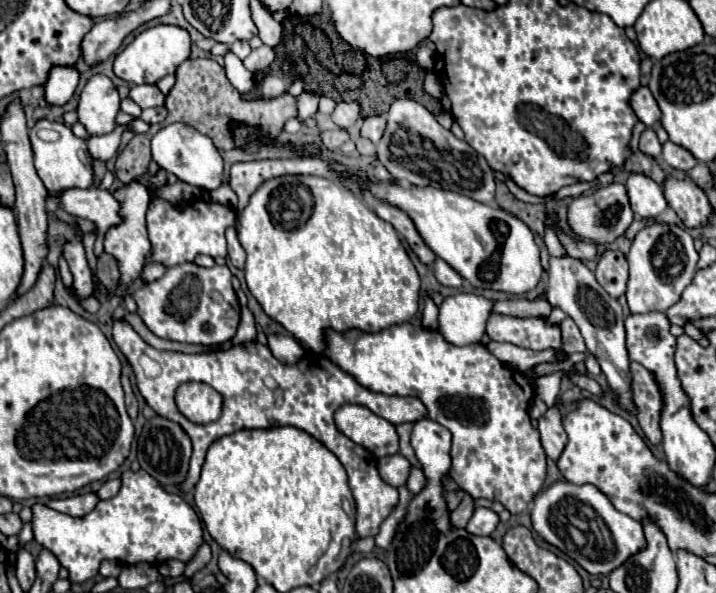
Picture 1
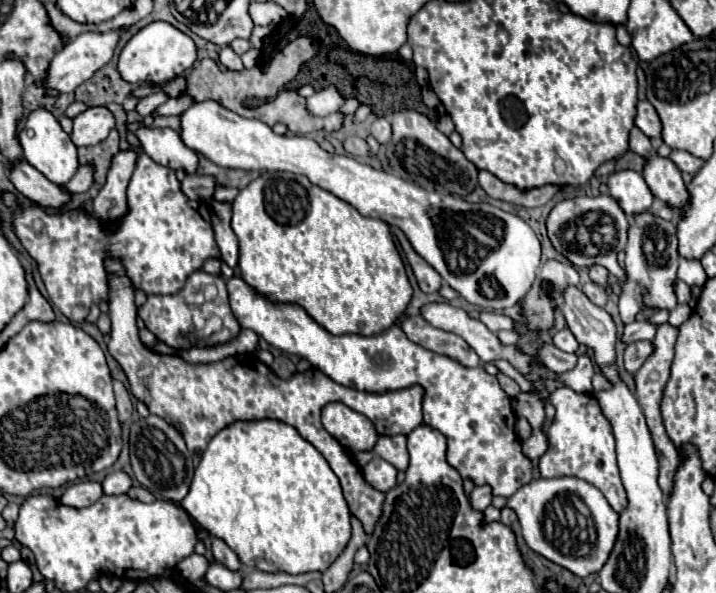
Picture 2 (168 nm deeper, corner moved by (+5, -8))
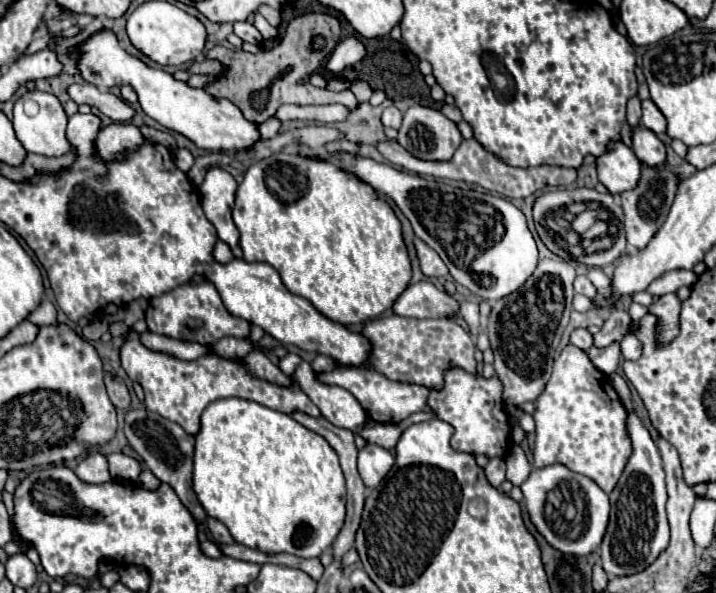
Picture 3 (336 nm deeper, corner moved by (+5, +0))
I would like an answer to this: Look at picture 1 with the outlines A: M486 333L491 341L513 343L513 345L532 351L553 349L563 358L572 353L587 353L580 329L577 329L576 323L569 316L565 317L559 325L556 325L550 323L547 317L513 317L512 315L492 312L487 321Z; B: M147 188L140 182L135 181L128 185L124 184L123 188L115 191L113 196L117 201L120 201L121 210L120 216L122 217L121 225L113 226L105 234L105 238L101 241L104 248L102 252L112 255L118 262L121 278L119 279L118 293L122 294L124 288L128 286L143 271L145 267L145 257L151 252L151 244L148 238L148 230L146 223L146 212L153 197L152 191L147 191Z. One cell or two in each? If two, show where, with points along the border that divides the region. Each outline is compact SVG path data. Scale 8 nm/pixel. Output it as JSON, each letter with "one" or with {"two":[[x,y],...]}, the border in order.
{"A":{"two":[[559,325],[562,347],[568,354]]},"B":"one"}

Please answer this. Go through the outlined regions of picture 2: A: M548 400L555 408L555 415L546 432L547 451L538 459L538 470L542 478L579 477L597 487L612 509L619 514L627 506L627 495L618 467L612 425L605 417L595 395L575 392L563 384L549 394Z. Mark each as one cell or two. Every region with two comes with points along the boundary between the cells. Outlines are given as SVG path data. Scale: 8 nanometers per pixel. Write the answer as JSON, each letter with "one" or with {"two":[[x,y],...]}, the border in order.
{"A":"one"}

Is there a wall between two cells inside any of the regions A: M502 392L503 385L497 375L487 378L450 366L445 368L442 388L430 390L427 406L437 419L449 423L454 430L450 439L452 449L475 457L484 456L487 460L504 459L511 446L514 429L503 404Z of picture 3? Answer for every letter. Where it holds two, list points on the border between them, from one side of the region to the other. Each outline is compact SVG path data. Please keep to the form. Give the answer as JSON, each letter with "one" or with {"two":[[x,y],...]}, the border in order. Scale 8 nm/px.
{"A":"one"}

